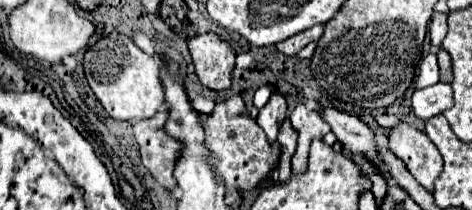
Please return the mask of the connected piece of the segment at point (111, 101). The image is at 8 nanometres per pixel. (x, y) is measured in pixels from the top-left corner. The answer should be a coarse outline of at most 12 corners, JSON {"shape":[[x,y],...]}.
{"shape":[[111,32],[85,52],[85,78],[115,120],[161,110],[161,66]]}

